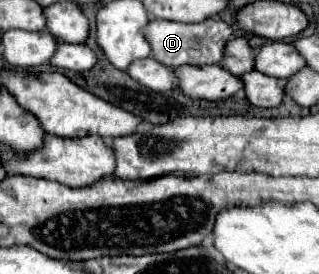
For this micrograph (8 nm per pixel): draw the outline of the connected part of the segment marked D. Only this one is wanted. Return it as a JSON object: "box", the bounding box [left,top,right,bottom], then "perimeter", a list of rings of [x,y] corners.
{"box":[143,18,233,68],"perimeter":[[[207,18],[197,24],[183,24],[183,22],[169,22],[169,20],[151,20],[145,28],[143,34],[147,42],[151,44],[151,54],[157,62],[161,62],[167,68],[175,68],[181,64],[219,64],[223,58],[225,44],[229,36],[233,34],[233,28],[225,24],[219,18]]]}

